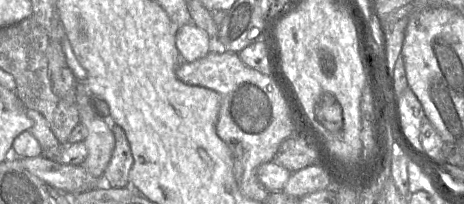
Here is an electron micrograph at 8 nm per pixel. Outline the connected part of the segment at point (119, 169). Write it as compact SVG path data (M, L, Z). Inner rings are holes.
M111 123L111 129L115 138L115 146L103 179L107 186L122 188L129 183L129 172L133 165L133 155L122 127L116 123Z

